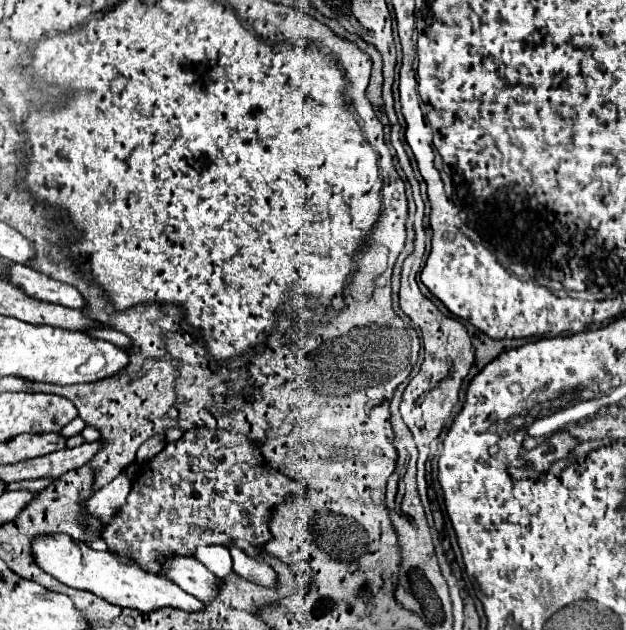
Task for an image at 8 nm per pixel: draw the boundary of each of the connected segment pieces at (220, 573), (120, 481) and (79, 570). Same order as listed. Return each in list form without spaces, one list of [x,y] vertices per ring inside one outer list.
[[[220,545],[198,547],[196,559],[202,561],[202,565],[206,565],[216,577],[220,577],[224,581],[232,573],[232,557],[230,557],[230,551],[226,547],[220,547]]]
[[[120,473],[116,479],[112,479],[100,491],[96,491],[90,497],[90,501],[86,503],[86,507],[100,521],[106,521],[106,519],[110,519],[110,515],[114,515],[114,507],[118,507],[118,503],[122,503],[122,499],[126,497],[126,491],[130,491],[130,479],[126,477],[126,473]]]
[[[56,535],[52,539],[34,539],[32,551],[38,567],[42,567],[46,573],[50,573],[68,587],[90,591],[112,605],[136,609],[140,613],[152,613],[164,607],[182,609],[190,613],[204,611],[204,603],[198,603],[198,599],[182,591],[170,579],[158,575],[142,575],[138,567],[130,567],[130,563],[118,563],[114,555],[106,555],[104,551],[94,551],[90,545],[78,543],[68,535]]]

